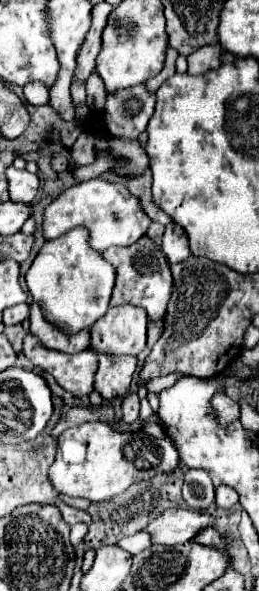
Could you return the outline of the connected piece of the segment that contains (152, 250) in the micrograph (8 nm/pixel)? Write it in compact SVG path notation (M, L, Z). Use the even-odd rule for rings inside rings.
M142 237L130 247L110 247L102 257L116 269L116 285L112 291L110 305L134 305L148 313L150 321L158 321L166 315L166 305L172 295L172 273L164 253L150 237Z

